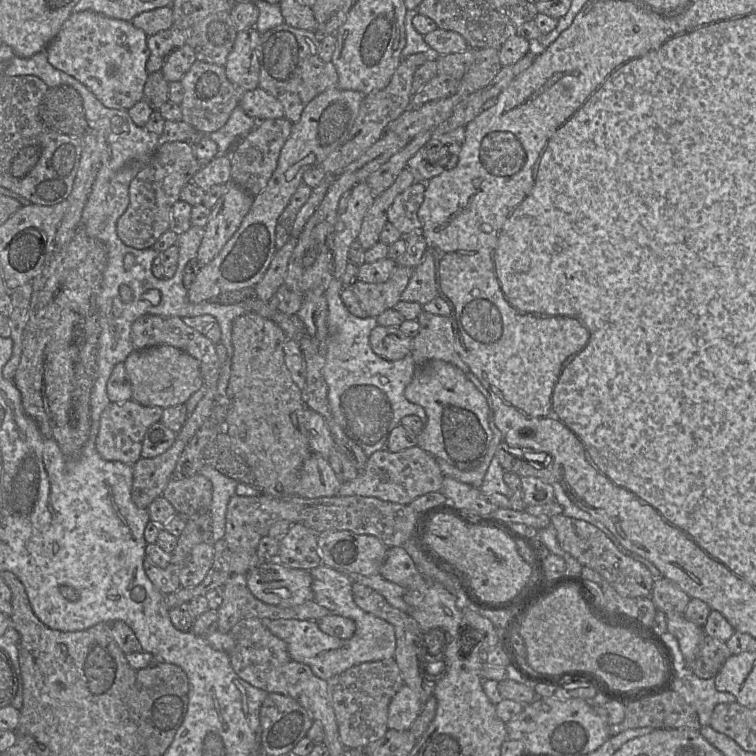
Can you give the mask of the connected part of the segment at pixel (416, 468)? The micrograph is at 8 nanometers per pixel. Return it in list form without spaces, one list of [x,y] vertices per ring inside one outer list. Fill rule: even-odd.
[[[417,446],[400,452],[383,449],[367,458],[365,468],[358,472],[355,479],[341,484],[338,495],[375,497],[388,502],[409,505],[424,494],[440,491],[443,477],[436,458]]]

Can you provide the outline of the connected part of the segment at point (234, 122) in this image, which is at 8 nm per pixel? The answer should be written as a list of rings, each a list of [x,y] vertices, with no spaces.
[[[238,105],[232,111],[227,122],[208,136],[217,144],[219,153],[226,154],[230,152],[236,141],[252,130],[257,123],[258,120],[245,114]]]

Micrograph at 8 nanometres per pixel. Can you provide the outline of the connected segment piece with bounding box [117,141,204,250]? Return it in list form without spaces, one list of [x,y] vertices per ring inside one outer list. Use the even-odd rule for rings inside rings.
[[[162,141],[153,157],[140,168],[129,185],[129,205],[117,221],[117,235],[127,246],[151,248],[169,229],[170,212],[181,189],[202,168],[191,143]]]

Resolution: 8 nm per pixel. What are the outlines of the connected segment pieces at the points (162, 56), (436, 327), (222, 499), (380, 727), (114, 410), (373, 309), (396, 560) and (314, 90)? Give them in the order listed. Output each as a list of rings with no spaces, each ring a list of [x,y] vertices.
[[[174,25],[167,30],[149,35],[147,44],[150,50],[146,64],[148,74],[162,71],[167,56],[173,50],[187,44],[186,31]]]
[[[423,310],[419,314],[417,321],[420,325],[420,329],[418,335],[415,338],[413,338],[413,347],[411,351],[411,355],[413,357],[414,363],[416,364],[416,367],[424,365],[433,360],[441,360],[453,364],[466,375],[468,380],[470,380],[478,389],[478,391],[484,396],[487,402],[487,406],[491,412],[491,418],[493,418],[493,409],[491,408],[491,397],[488,391],[479,381],[479,379],[471,372],[470,368],[461,359],[460,355],[457,353],[455,349],[455,337],[450,316],[436,315]]]
[[[205,464],[198,472],[212,484],[212,499],[208,509],[211,516],[211,544],[223,539],[225,535],[225,516],[227,504],[235,494],[237,481],[221,474],[215,468]]]
[[[394,658],[360,663],[327,680],[340,741],[347,749],[364,748],[385,735],[389,703],[403,684]]]
[[[129,399],[124,402],[110,402],[99,420],[96,450],[107,461],[119,461],[133,466],[141,458],[144,436],[148,428],[161,421],[163,409],[158,406],[144,406]]]
[[[397,264],[387,281],[365,283],[358,280],[350,286],[350,289],[367,315],[376,318],[384,311],[394,309],[401,300],[401,295],[407,287],[412,273],[413,268]]]
[[[402,546],[388,547],[380,575],[404,588],[418,588],[425,583],[425,577]]]
[[[280,24],[260,33],[258,41],[259,87],[274,96],[283,105],[285,118],[292,124],[300,120],[306,105],[325,90],[338,86],[338,75],[333,63],[322,61],[318,55],[320,36],[313,31]]]

